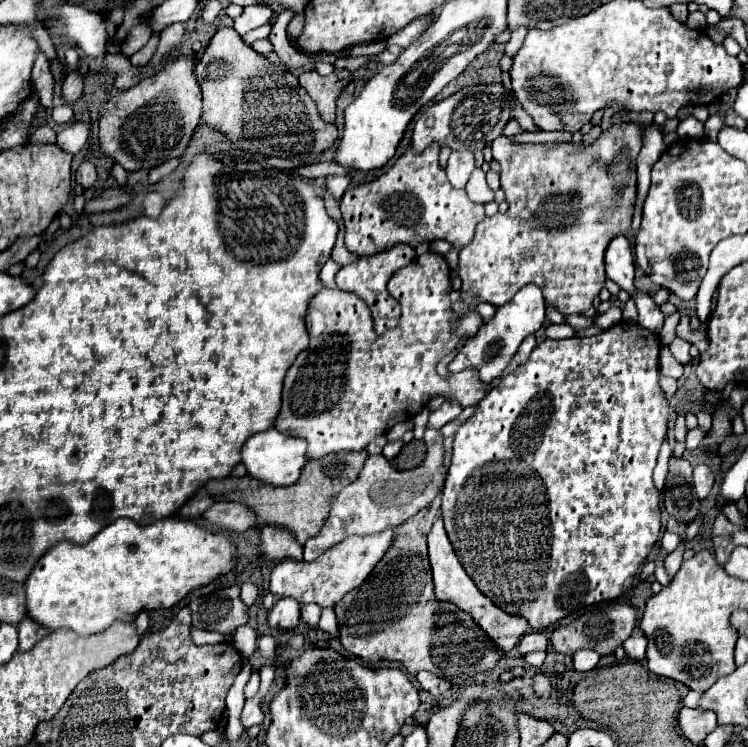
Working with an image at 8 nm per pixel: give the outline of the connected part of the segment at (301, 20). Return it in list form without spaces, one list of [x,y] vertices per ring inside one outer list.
[[[295,15],[295,17],[291,19],[291,23],[287,25],[287,37],[289,37],[291,41],[295,41],[297,35],[301,35],[303,25],[305,25],[305,17],[303,17],[303,15]]]

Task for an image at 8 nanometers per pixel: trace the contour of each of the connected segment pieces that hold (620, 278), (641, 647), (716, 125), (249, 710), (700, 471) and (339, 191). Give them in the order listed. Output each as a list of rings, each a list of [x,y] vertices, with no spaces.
[[[617,235],[615,239],[609,241],[609,247],[605,251],[605,273],[607,273],[607,279],[615,281],[627,293],[635,289],[633,285],[635,259],[625,235]]]
[[[633,633],[625,643],[623,643],[627,655],[631,659],[643,659],[645,657],[645,649],[647,649],[647,639],[643,633]]]
[[[711,115],[711,117],[705,121],[705,137],[717,141],[717,135],[719,135],[721,127],[723,127],[723,117],[721,117],[721,115]]]
[[[245,701],[245,709],[243,709],[243,715],[241,715],[241,721],[243,721],[245,727],[253,727],[253,725],[263,723],[263,711],[257,705],[257,701]]]
[[[699,463],[693,471],[693,487],[695,487],[695,495],[699,499],[705,499],[713,487],[715,479],[713,479],[713,473],[709,471],[709,467],[705,467],[703,463]]]
[[[329,175],[329,179],[327,179],[327,189],[333,193],[335,201],[339,201],[339,199],[343,197],[345,189],[349,187],[349,181],[351,181],[349,175]]]

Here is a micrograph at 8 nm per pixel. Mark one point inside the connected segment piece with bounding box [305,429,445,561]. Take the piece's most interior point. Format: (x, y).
(382, 498)

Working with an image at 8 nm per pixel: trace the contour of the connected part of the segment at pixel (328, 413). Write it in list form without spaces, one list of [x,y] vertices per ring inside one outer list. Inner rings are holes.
[[[425,253],[407,267],[399,269],[389,279],[387,291],[401,305],[401,319],[393,333],[383,335],[377,335],[373,331],[371,311],[357,295],[339,289],[321,289],[309,301],[307,309],[307,331],[311,337],[311,345],[307,351],[299,353],[299,357],[287,371],[283,385],[283,405],[275,421],[275,429],[285,435],[303,437],[309,443],[309,459],[319,459],[335,451],[365,449],[375,437],[385,435],[395,423],[411,421],[435,395],[457,399],[463,407],[479,403],[487,395],[489,387],[477,379],[477,371],[467,369],[457,375],[449,375],[449,381],[441,379],[435,371],[437,363],[445,355],[453,353],[465,335],[475,335],[481,325],[481,317],[477,313],[469,313],[459,317],[459,331],[451,331],[449,285],[449,265],[437,253]]]

